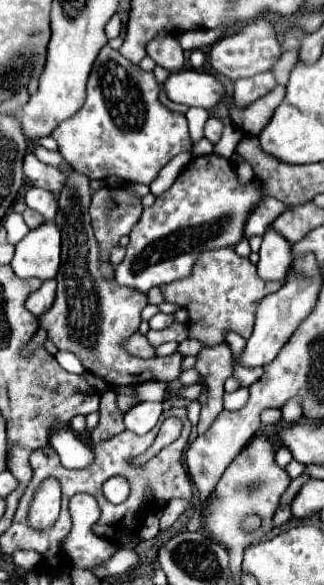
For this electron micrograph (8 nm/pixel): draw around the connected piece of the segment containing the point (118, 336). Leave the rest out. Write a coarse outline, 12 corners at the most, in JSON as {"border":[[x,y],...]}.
{"border":[[65,173],[61,269],[39,327],[113,387],[173,381],[181,355],[123,343],[147,295],[99,271],[89,177]]}

